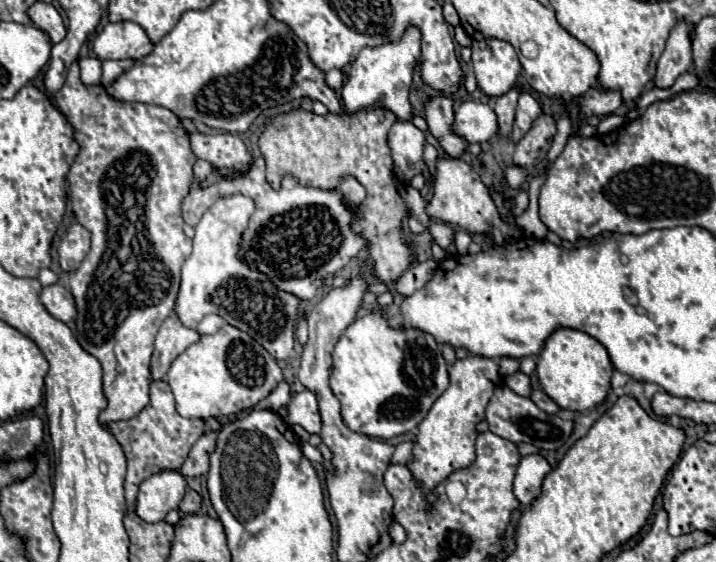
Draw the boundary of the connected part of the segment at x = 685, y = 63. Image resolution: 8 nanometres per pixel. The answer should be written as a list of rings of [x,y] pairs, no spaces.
[[[680,19],[676,27],[670,31],[666,49],[658,61],[654,83],[658,87],[670,87],[678,75],[690,71],[692,67],[692,53],[690,53],[690,33],[692,23]]]

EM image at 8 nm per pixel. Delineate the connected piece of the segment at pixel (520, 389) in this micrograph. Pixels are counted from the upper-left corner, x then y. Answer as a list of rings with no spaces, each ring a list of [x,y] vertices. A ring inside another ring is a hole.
[[[516,371],[514,375],[506,377],[504,383],[506,383],[514,393],[520,393],[522,397],[528,397],[528,395],[530,395],[530,377],[528,377],[526,373],[522,373],[522,371]]]

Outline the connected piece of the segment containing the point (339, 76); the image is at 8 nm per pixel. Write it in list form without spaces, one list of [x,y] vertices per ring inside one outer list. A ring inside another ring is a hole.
[[[332,69],[328,73],[326,73],[325,79],[326,79],[327,85],[330,88],[334,90],[338,90],[343,85],[344,74],[339,69]]]

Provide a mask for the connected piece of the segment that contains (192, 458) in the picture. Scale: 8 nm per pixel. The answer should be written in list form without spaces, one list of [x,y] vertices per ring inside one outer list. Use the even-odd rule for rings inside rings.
[[[210,431],[210,433],[204,433],[196,445],[190,449],[190,455],[188,459],[184,461],[180,473],[184,477],[190,477],[190,475],[206,475],[208,469],[210,469],[210,455],[214,453],[216,449],[216,439],[218,439],[218,431]]]

